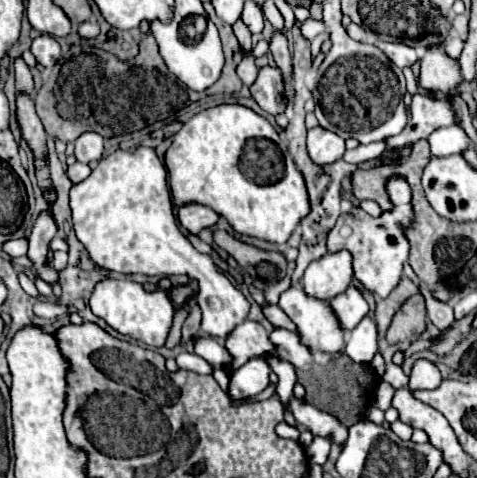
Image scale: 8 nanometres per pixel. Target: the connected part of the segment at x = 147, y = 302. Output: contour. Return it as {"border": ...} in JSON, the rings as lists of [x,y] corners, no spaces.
{"border":[[[108,277],[108,279],[96,283],[96,287],[92,291],[92,297],[90,297],[90,309],[92,309],[94,315],[102,317],[120,335],[142,341],[148,347],[164,347],[170,325],[172,325],[172,315],[174,315],[174,305],[172,305],[172,301],[168,297],[170,287],[172,285],[164,279],[164,281],[160,281],[158,291],[148,293],[136,281],[110,279]]]}

